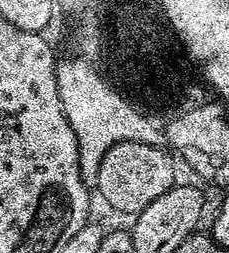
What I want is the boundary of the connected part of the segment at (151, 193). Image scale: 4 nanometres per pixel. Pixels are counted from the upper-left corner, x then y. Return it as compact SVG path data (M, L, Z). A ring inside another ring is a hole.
M124 140L112 145L104 153L96 178L98 191L108 206L123 211L127 217L133 217L148 205L152 205L152 201L156 201L160 193L168 193L168 189L175 186L173 162L175 163L175 160L169 150L134 140Z

